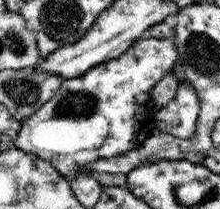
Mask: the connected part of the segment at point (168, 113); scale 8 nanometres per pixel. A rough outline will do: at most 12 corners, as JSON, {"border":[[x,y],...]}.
{"border":[[180,84],[156,113],[157,127],[180,139],[196,133],[200,99]]}

